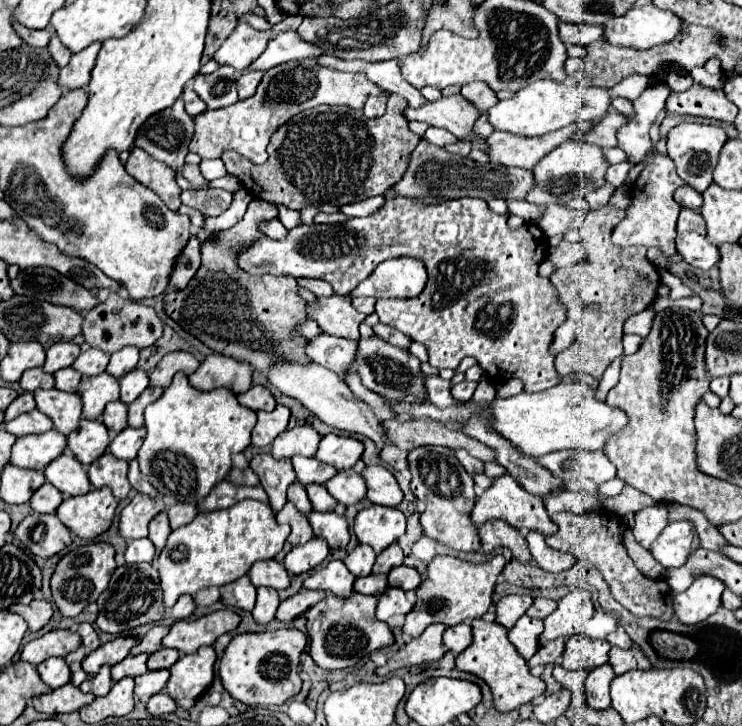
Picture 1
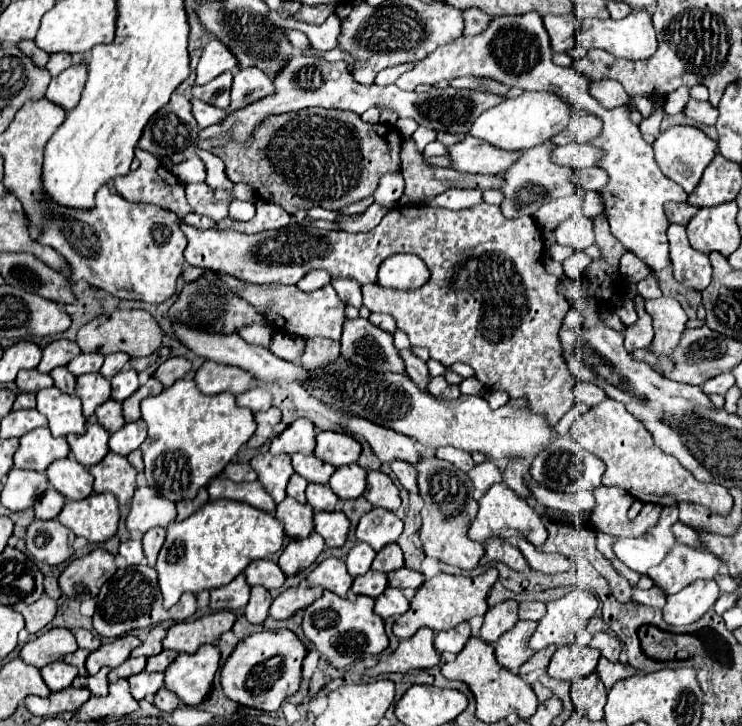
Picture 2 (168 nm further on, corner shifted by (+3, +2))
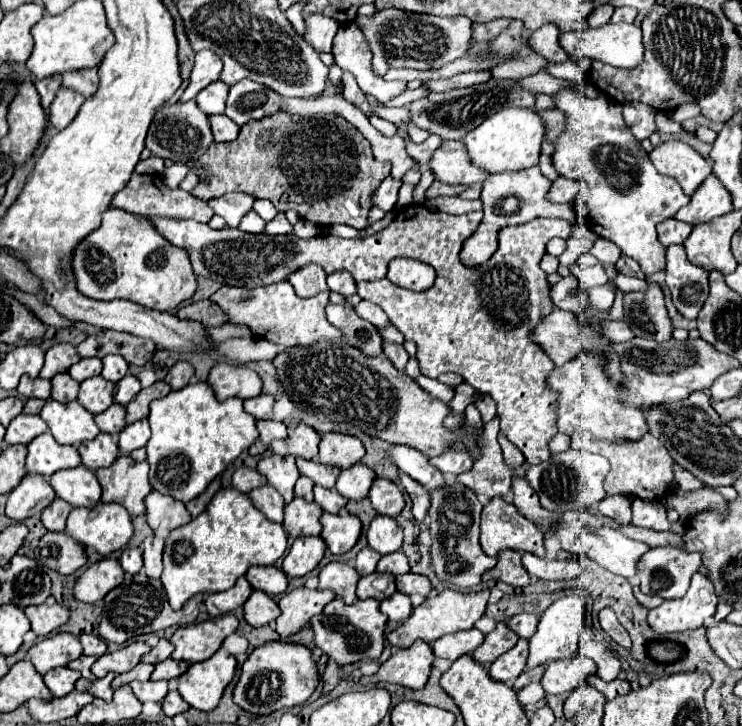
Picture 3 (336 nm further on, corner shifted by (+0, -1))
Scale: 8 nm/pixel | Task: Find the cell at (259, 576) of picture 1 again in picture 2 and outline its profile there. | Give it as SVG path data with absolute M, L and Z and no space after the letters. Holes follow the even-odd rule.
M261 559L261 561L249 563L249 567L245 569L245 577L247 577L247 583L251 587L253 585L261 585L265 589L281 587L283 581L285 581L285 575L279 569L279 565L269 561L269 559Z

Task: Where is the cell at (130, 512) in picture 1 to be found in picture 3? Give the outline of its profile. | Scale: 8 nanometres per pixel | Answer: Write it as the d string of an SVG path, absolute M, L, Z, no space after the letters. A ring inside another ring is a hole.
M152 490L146 498L146 520L148 526L158 532L158 530L174 530L178 526L184 526L190 520L190 514L186 512L182 502L176 502L172 496L156 494Z

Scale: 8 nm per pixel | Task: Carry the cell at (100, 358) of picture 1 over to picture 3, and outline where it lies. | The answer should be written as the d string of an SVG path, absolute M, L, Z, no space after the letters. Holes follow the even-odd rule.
M84 358L68 370L68 374L78 382L84 382L86 378L98 376L100 372L102 372L102 360L100 358Z

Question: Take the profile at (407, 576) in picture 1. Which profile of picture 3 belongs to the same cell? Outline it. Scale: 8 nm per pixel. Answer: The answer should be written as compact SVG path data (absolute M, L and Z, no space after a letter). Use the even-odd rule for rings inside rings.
M402 574L402 576L396 576L396 586L402 594L420 594L420 596L428 596L430 590L432 590L432 584L426 576L420 576L420 574Z

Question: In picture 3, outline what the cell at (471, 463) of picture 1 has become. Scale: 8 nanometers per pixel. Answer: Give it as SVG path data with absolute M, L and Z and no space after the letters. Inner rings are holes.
M450 448L444 454L430 458L430 462L444 474L462 474L462 472L472 470L472 464L474 464L470 452L460 450L460 448Z

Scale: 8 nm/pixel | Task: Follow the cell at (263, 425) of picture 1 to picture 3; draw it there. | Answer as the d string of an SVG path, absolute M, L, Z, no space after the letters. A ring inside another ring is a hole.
M260 420L258 422L258 440L250 446L250 454L256 456L256 454L262 454L272 440L276 438L284 438L286 436L286 426L282 422L276 422L276 420Z

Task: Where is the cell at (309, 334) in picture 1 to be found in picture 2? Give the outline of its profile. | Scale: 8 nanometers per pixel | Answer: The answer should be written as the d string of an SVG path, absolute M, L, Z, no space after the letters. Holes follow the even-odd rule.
M245 325L237 331L247 343L255 343L255 345L263 345L267 347L271 341L273 331L267 325Z

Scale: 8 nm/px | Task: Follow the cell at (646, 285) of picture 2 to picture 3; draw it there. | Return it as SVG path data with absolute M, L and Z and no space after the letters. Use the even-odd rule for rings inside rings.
M618 276L616 278L616 286L624 292L646 292L648 290L648 282L646 280L636 280L636 278L628 278L628 276Z

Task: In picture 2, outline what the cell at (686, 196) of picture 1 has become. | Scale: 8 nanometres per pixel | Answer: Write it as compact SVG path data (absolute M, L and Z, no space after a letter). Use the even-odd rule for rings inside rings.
M665 203L665 215L669 223L687 225L695 213L697 213L697 207L689 207L687 203Z

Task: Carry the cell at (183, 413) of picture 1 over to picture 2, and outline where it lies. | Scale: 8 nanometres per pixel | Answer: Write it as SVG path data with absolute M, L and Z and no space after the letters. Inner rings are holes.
M187 379L175 381L159 395L143 399L141 413L149 427L147 439L141 443L147 483L175 503L195 499L197 491L219 475L239 447L255 433L253 413L245 407L237 407L233 393L209 397L197 389L195 381Z

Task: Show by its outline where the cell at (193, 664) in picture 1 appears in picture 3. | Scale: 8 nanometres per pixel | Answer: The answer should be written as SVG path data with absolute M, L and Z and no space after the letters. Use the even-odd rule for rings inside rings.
M220 648L212 658L204 662L190 664L190 668L176 678L176 688L180 696L196 710L214 710L226 688L234 678L236 658Z

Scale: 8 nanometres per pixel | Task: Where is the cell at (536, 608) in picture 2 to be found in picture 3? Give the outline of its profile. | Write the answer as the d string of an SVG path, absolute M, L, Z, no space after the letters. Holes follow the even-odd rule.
M516 614L508 620L508 626L518 634L518 636L526 636L530 638L536 632L538 626L538 616L536 614Z

